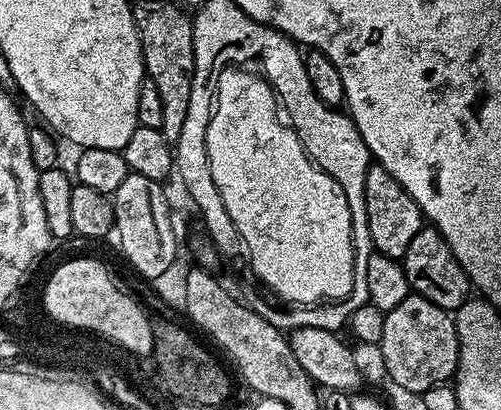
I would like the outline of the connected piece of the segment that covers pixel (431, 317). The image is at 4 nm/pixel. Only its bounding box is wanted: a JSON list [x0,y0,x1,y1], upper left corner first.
[379,294,459,393]

